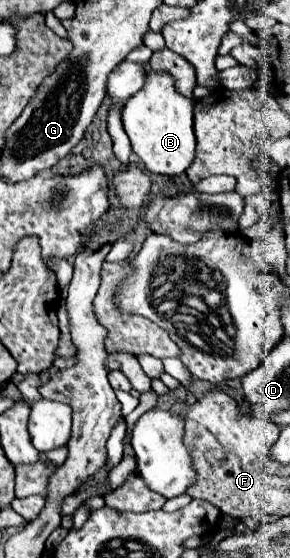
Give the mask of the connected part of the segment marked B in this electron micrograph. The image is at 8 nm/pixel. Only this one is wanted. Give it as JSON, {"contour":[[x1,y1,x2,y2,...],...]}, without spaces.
{"contour":[[149,69,145,87,127,99,123,107,123,127,131,139,133,153,149,173,177,177,183,175,195,159,193,101,175,91,173,79,167,73]]}

